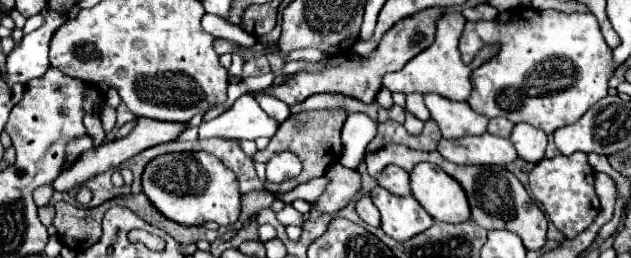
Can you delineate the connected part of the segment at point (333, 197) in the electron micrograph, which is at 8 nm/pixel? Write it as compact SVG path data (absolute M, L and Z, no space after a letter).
M333 163L327 167L325 177L329 179L327 191L323 191L321 201L315 201L315 209L319 215L333 215L353 199L353 195L361 187L361 175L357 171L343 167L341 163Z

